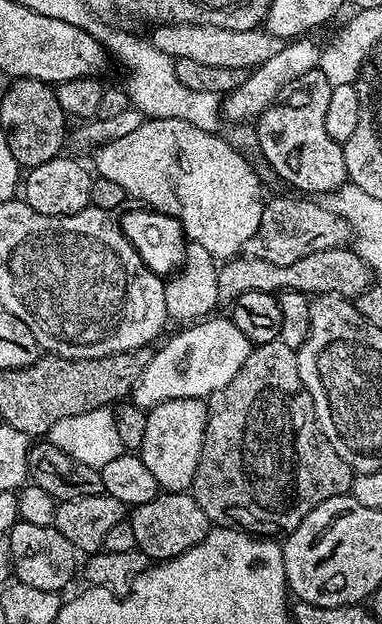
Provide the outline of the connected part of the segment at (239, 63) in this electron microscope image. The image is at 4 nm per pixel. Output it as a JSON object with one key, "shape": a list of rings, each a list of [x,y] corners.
{"shape":[[[168,23],[155,26],[153,31],[154,47],[174,56],[175,59],[191,59],[200,61],[200,65],[220,65],[224,69],[244,69],[247,72],[264,65],[268,57],[276,57],[276,53],[280,53],[284,45],[283,40],[264,29],[249,31],[195,23]]]}

